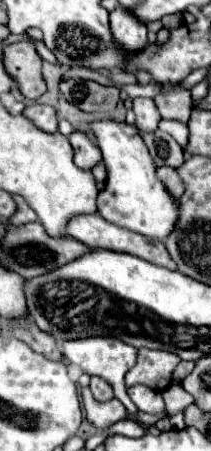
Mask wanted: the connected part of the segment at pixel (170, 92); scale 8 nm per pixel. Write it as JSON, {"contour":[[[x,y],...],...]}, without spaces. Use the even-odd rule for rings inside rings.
{"contour":[[[158,83],[158,85],[162,87],[162,91],[154,97],[154,101],[156,101],[156,107],[158,107],[160,115],[162,115],[164,119],[176,119],[176,121],[180,121],[180,123],[188,123],[188,119],[190,119],[190,111],[192,111],[190,89],[180,87],[180,83],[170,83],[170,85],[162,85],[162,83]]]}

